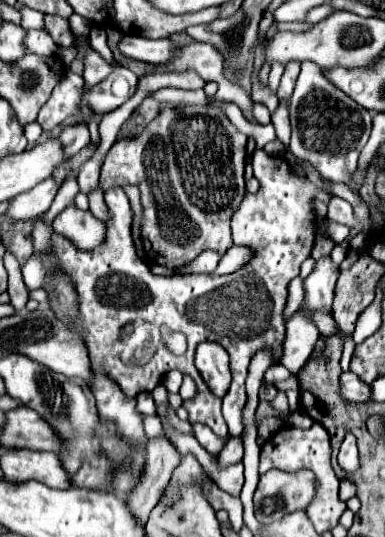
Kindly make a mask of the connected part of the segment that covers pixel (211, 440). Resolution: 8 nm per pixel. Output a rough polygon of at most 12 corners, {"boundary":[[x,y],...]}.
{"boundary":[[193,425],[201,447],[219,453],[227,439],[219,439],[207,425]]}

